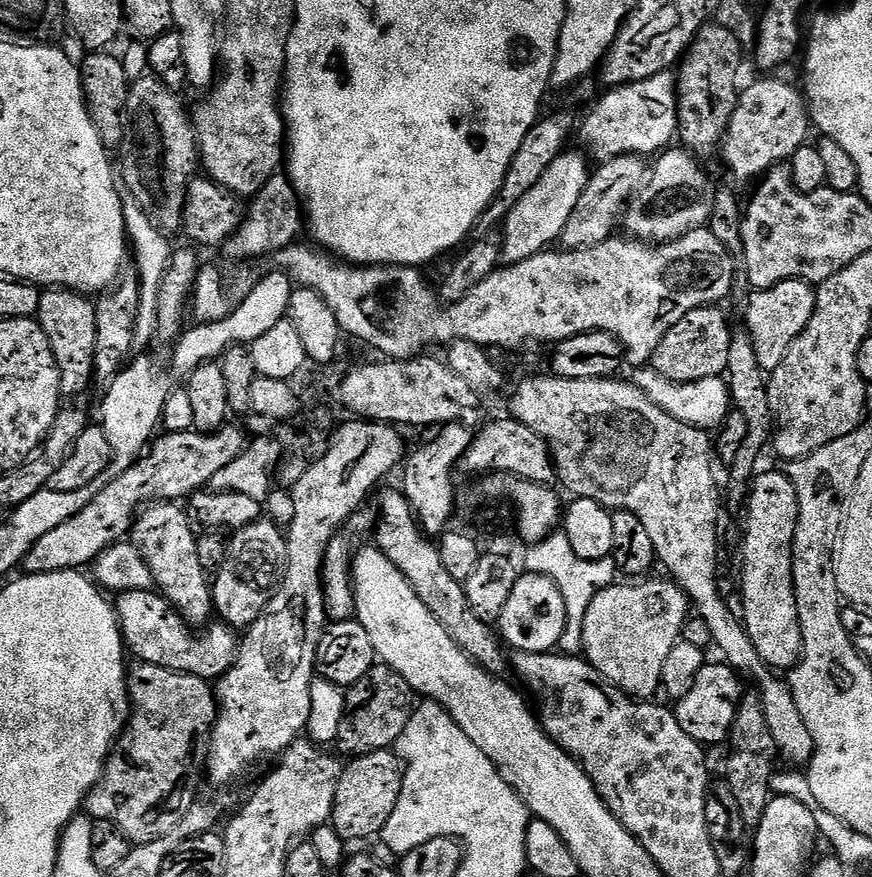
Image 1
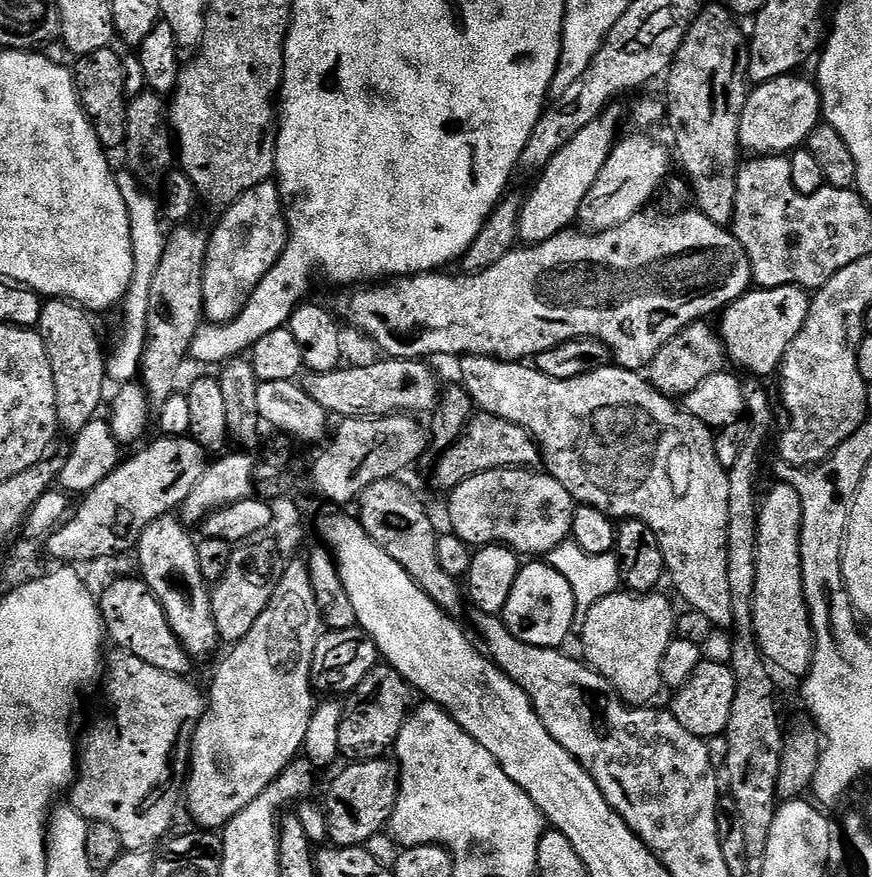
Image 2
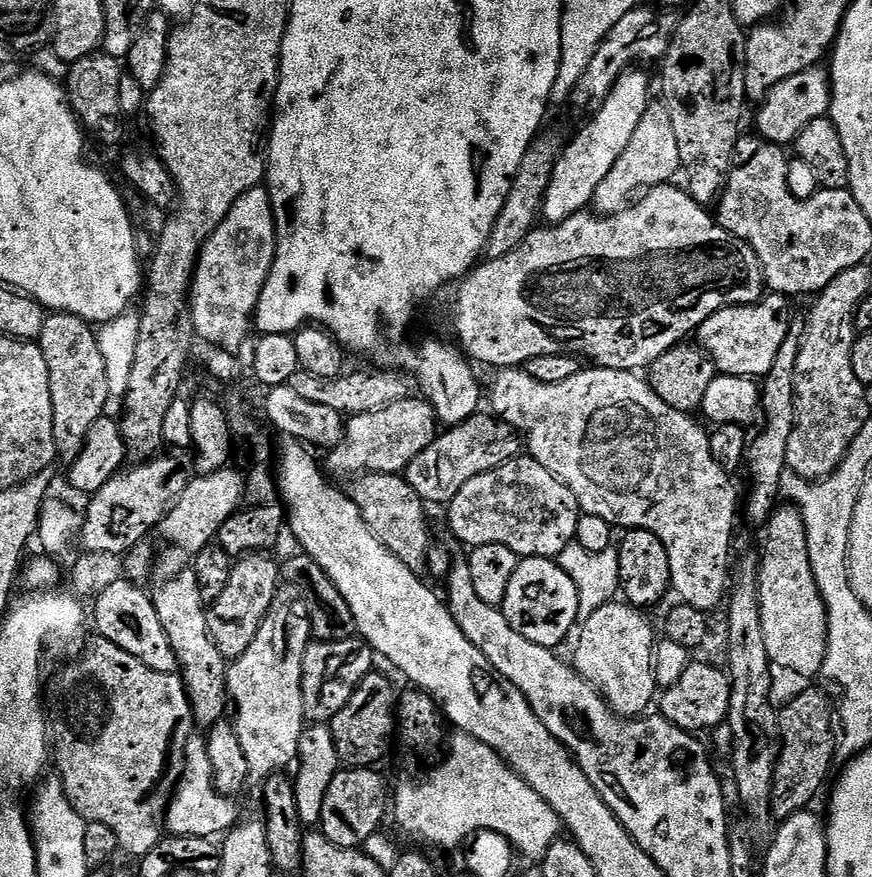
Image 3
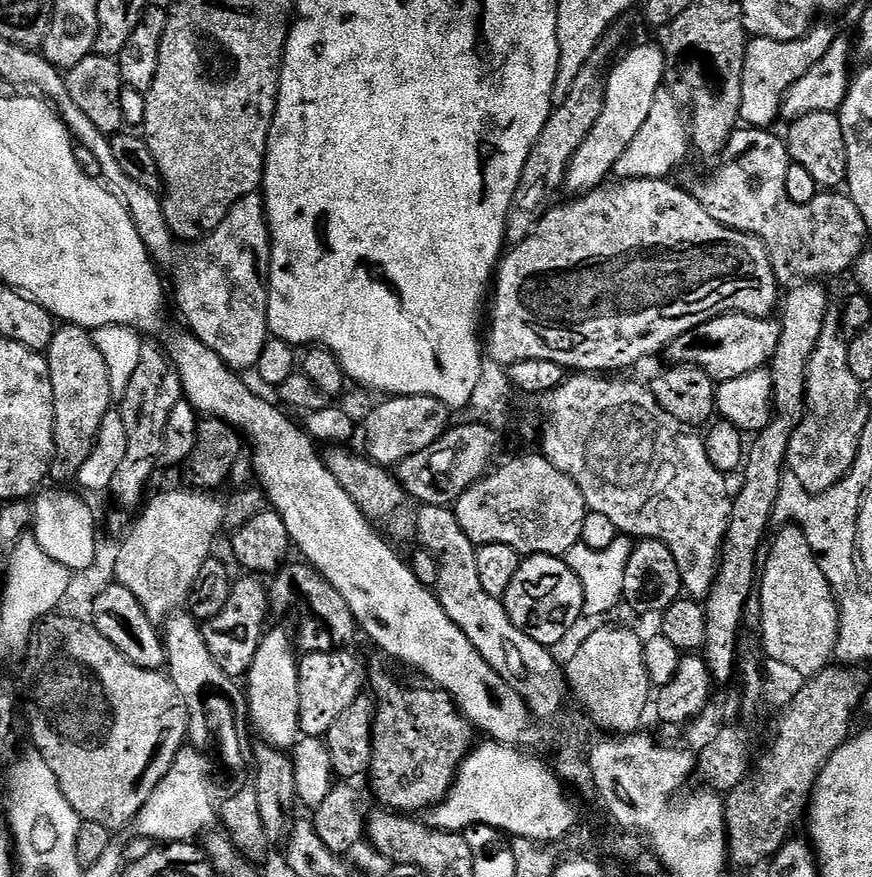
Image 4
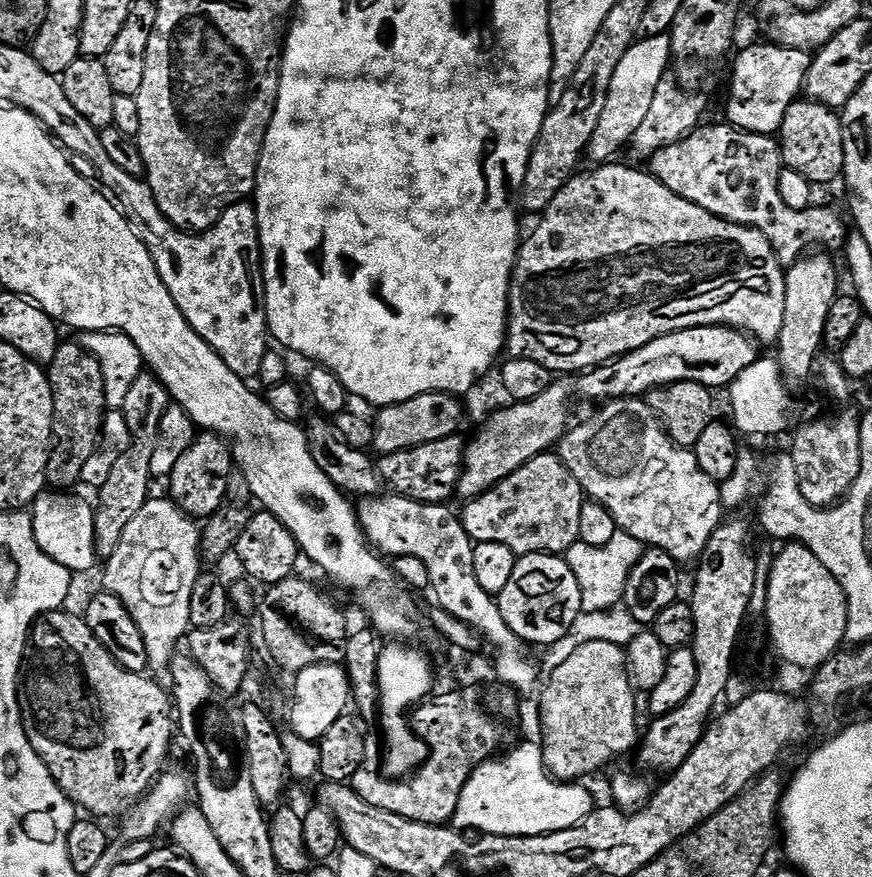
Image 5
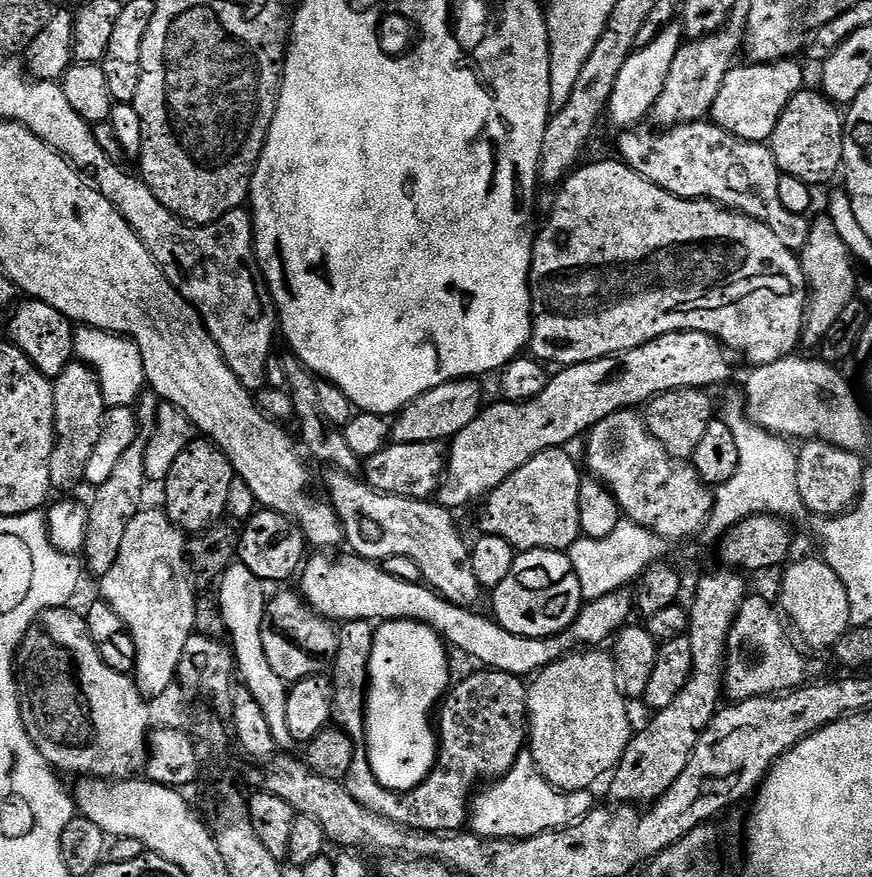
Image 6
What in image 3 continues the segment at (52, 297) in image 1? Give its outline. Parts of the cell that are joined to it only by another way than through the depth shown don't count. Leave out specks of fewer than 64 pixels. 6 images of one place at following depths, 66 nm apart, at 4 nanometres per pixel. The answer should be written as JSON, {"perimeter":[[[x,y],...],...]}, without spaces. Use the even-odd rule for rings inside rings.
{"perimeter":[[[52,312],[44,321],[44,329],[38,341],[42,354],[46,358],[46,370],[50,370],[50,402],[54,402],[54,442],[56,443],[56,455],[59,463],[70,466],[82,454],[82,446],[86,446],[86,434],[90,434],[90,426],[98,422],[98,418],[105,415],[104,408],[110,403],[110,382],[106,382],[106,361],[102,359],[102,350],[98,350],[97,329],[89,321],[83,320],[80,316],[75,316],[69,312]]]}

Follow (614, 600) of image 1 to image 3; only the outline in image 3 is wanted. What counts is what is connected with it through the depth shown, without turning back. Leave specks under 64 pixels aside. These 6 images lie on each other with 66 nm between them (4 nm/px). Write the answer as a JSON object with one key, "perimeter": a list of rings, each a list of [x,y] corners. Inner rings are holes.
{"perimeter":[[[609,602],[588,620],[579,625],[580,637],[576,640],[576,653],[570,656],[577,674],[595,684],[600,695],[619,716],[640,718],[653,707],[658,696],[658,685],[652,654],[656,651],[658,632],[652,629],[641,609],[633,608],[627,602]]]}

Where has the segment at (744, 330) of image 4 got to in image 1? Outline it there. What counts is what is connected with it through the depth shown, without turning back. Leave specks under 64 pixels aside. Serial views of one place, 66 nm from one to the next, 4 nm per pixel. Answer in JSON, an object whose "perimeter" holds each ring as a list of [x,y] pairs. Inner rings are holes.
{"perimeter":[[[787,280],[772,288],[761,288],[751,293],[748,309],[744,312],[743,327],[747,328],[754,342],[754,350],[758,354],[758,362],[765,373],[770,374],[778,366],[782,366],[782,358],[786,358],[786,350],[806,330],[816,305],[816,288],[807,280]]]}

